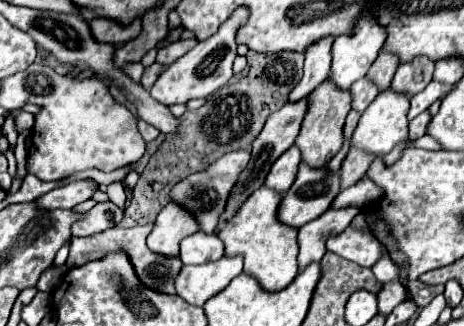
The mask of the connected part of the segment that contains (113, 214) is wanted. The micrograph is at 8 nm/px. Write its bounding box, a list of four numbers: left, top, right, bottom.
[73,201,123,237]

